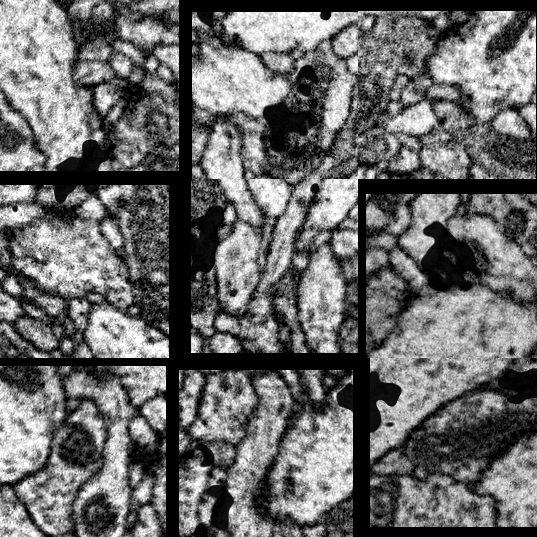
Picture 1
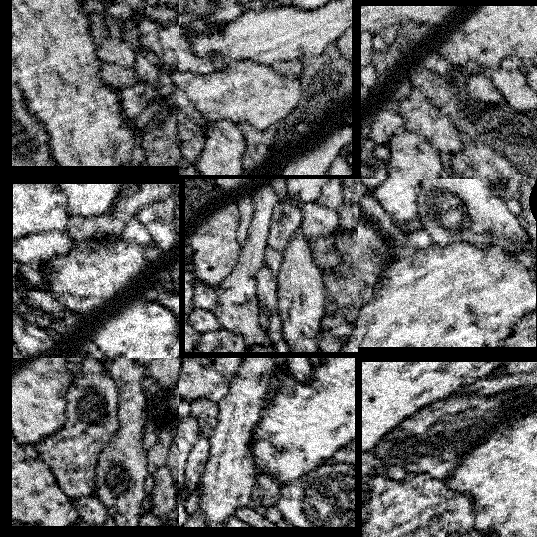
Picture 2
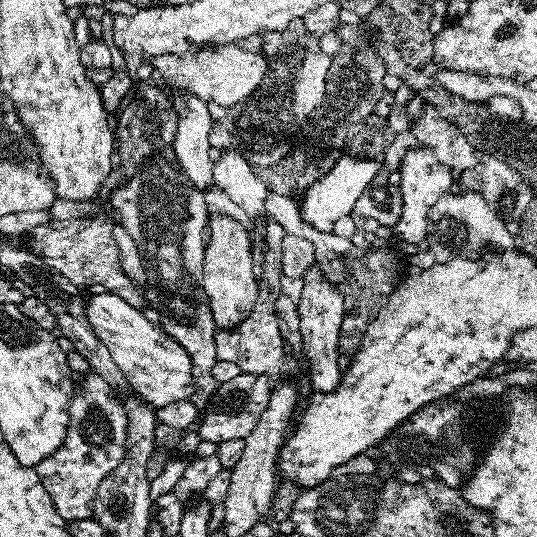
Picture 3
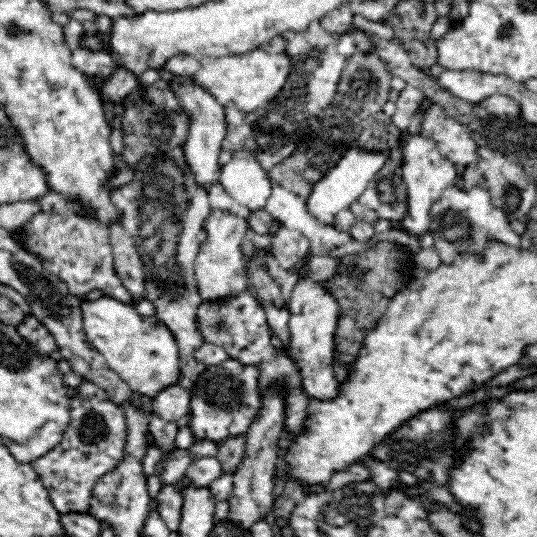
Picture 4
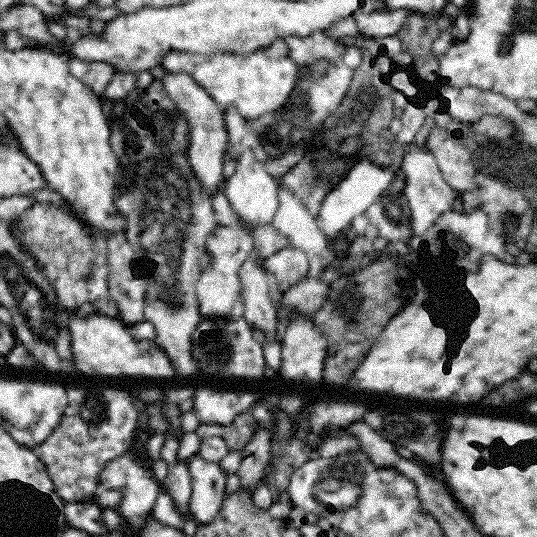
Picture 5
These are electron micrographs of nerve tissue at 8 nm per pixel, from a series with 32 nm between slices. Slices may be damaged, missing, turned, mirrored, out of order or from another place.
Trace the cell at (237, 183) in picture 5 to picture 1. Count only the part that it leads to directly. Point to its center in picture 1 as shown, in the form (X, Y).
(271, 193)

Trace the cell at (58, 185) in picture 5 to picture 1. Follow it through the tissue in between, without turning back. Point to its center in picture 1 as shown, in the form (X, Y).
(30, 46)

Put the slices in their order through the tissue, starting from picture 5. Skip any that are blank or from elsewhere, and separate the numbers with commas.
5, 4, 3, 2, 1

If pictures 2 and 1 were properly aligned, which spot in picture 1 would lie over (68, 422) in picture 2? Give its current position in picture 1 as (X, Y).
(48, 459)

